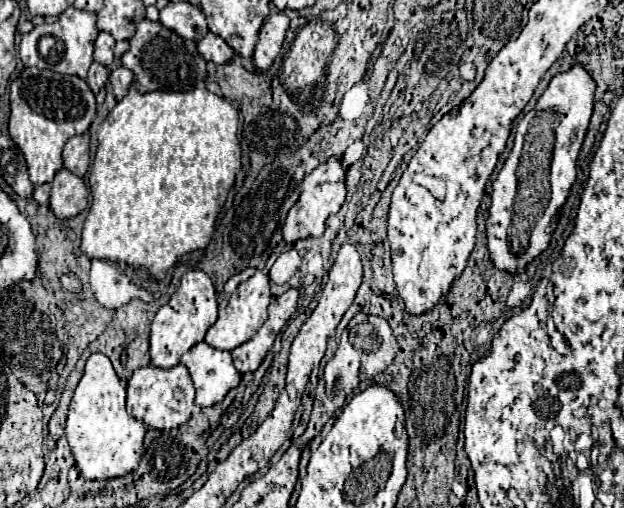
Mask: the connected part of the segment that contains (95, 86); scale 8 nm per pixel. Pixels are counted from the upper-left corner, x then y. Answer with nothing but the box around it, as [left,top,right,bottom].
[86,62,110,94]

